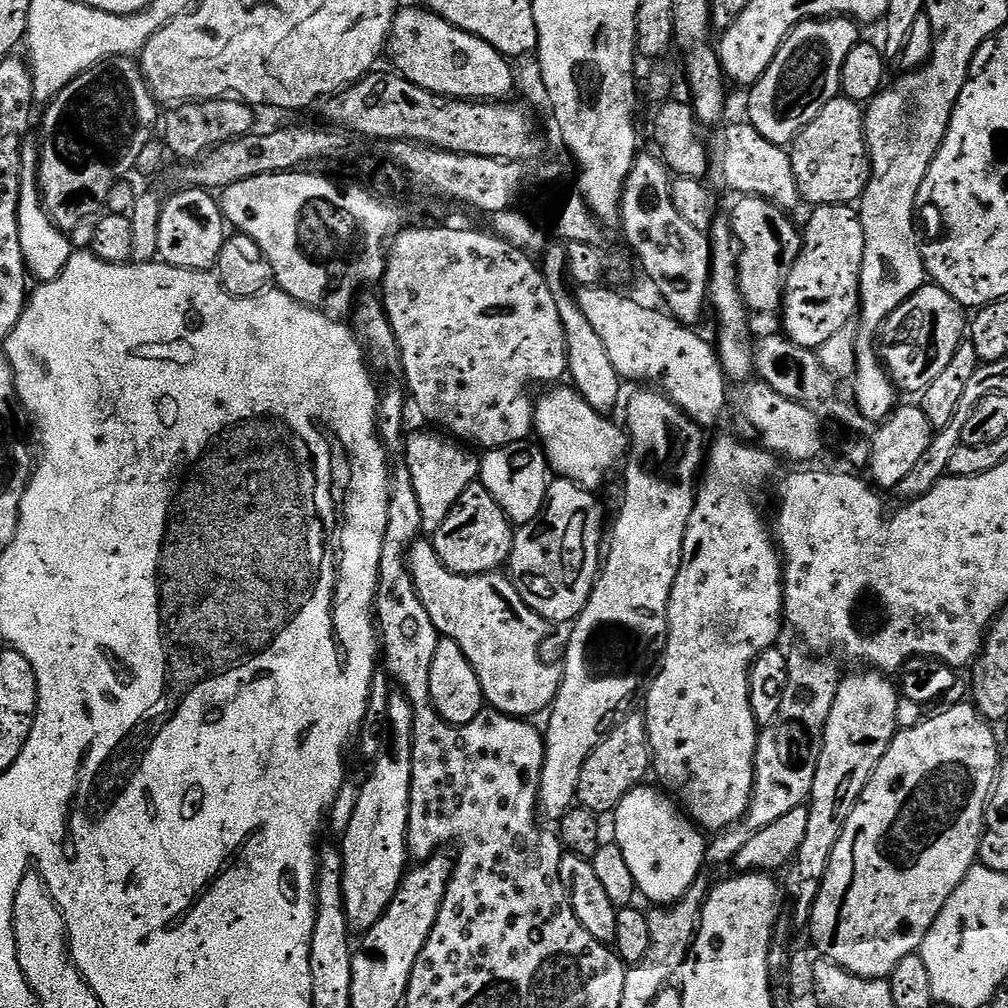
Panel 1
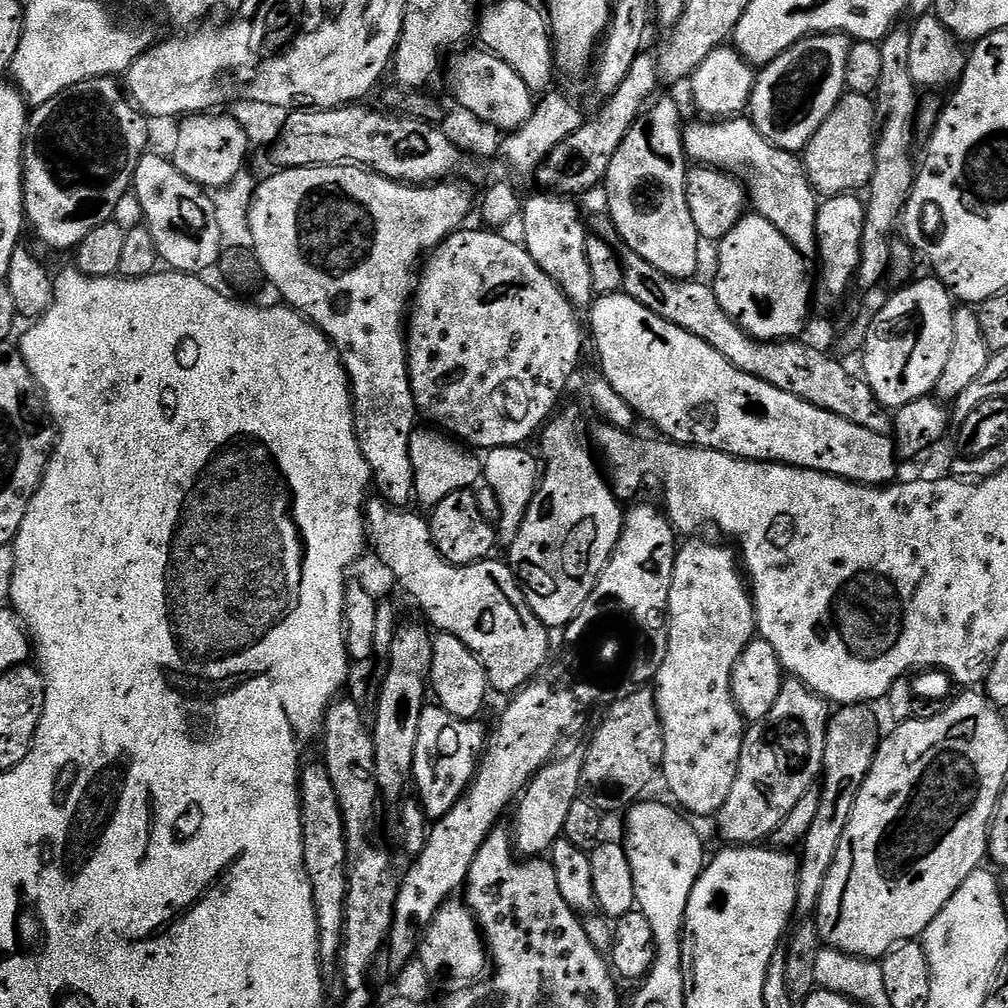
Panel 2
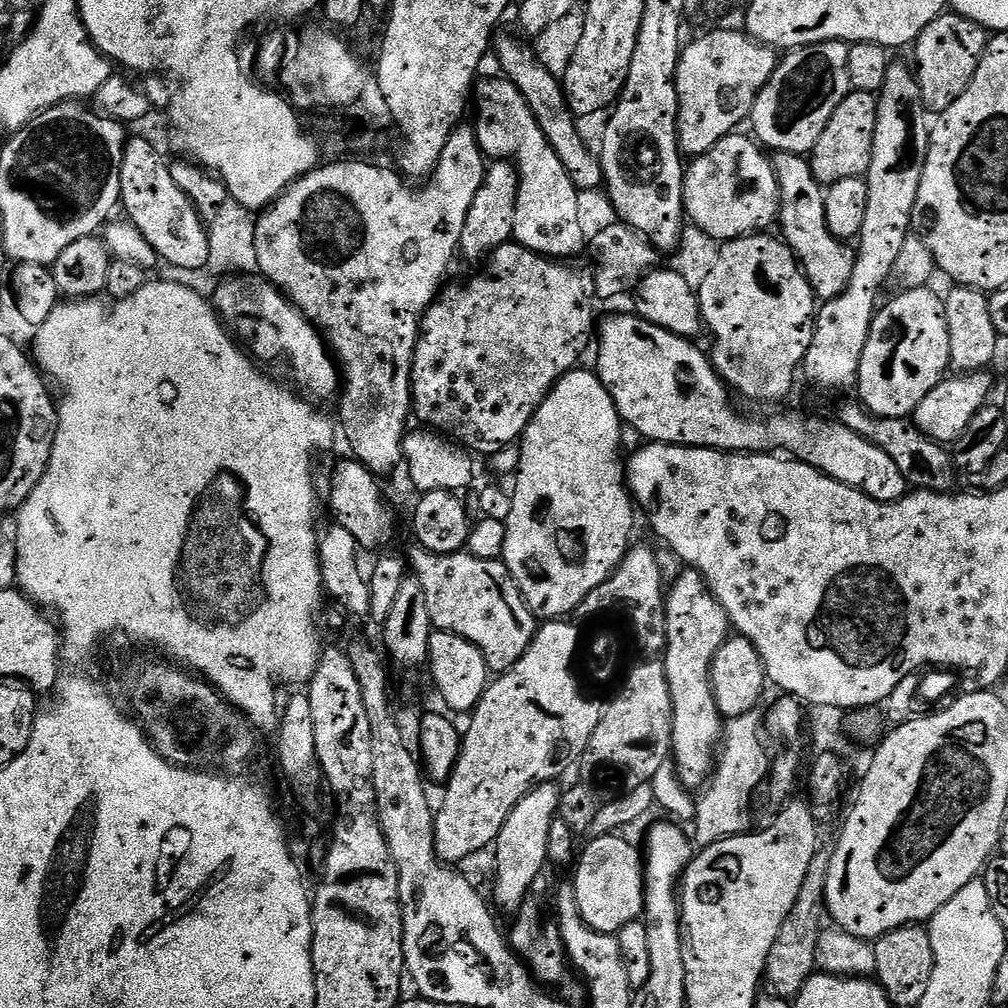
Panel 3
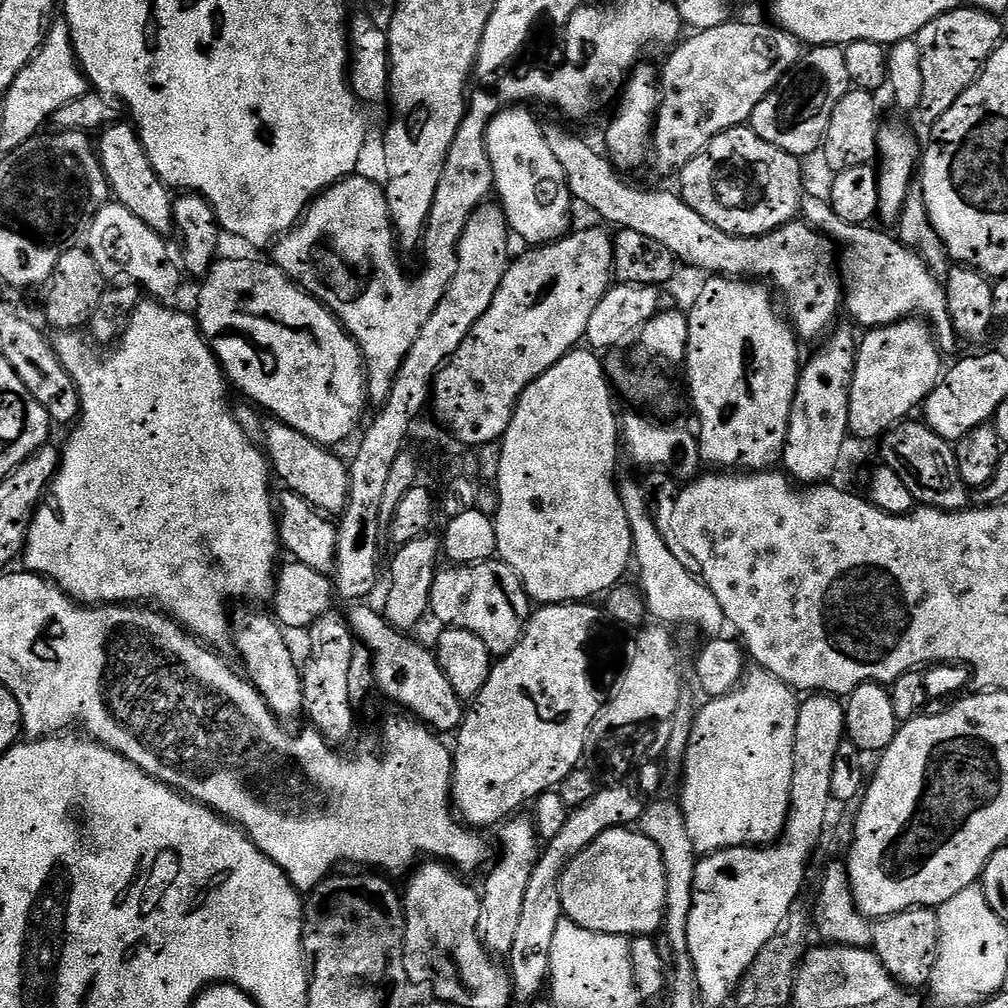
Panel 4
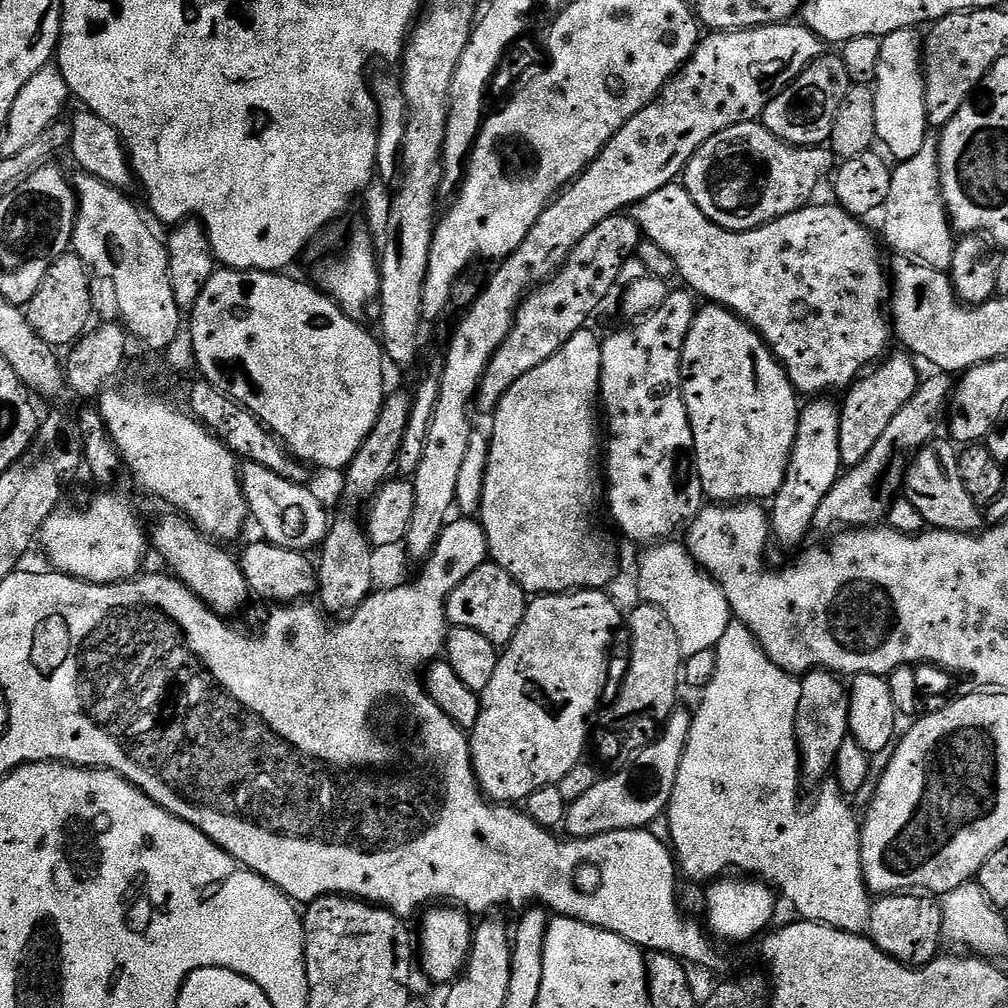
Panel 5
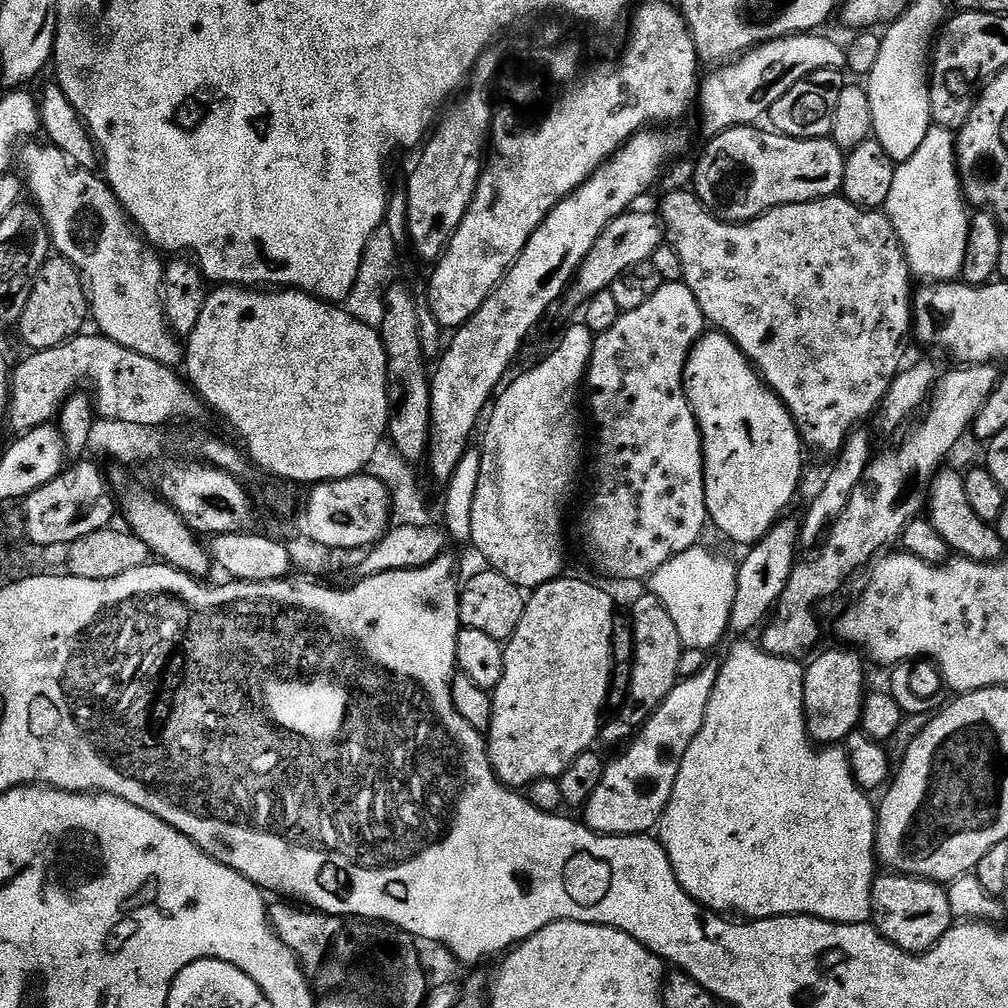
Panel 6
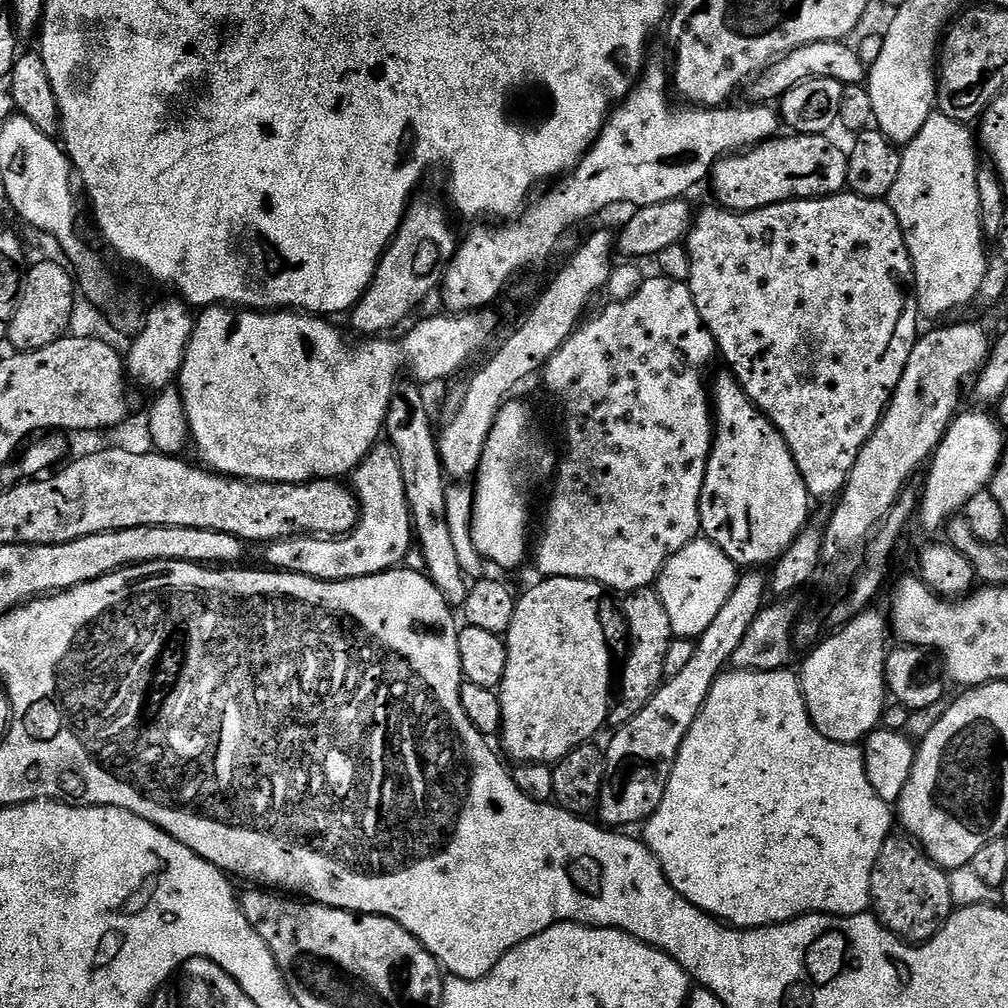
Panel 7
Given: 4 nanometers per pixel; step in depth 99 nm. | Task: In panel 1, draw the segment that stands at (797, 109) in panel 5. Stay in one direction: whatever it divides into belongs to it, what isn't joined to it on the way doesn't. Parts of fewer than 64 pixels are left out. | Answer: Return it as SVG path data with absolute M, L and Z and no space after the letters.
M835 15L831 18L821 18L818 20L805 20L803 24L796 25L792 33L785 38L784 44L778 50L778 54L770 62L770 66L765 70L764 76L751 85L748 96L748 116L747 119L770 142L781 146L791 145L796 139L796 135L818 114L822 114L824 107L833 98L841 95L840 79L842 78L842 62L846 62L846 54L854 50L856 44L861 43L861 29L857 21Z

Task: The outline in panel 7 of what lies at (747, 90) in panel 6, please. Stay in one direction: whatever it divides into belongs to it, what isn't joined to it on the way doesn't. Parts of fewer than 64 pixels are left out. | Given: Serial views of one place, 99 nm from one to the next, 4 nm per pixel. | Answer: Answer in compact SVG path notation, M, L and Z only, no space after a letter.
M842 40L830 42L814 42L802 46L793 52L787 52L774 64L768 65L759 76L751 81L752 100L756 102L779 101L791 88L814 78L834 78L839 84L864 84L866 80L866 65L856 53L851 43Z

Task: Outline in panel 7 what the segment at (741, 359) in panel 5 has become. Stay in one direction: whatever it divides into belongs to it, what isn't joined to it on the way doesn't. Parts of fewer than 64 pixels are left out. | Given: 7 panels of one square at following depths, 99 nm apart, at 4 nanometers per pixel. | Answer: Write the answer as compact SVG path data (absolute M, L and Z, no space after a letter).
M728 370L722 372L710 384L710 400L714 405L714 439L700 495L700 531L741 569L752 570L764 566L760 564L775 564L792 545L794 538L798 538L798 534L810 522L810 497L786 438L782 438L780 431L753 404L736 377Z

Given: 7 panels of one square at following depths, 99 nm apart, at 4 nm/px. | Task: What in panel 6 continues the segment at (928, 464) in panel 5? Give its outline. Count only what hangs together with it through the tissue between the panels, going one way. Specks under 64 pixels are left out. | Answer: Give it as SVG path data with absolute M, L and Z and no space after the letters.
M951 466L941 468L932 479L932 486L928 490L926 518L957 557L976 560L980 564L995 564L1005 555L1005 540L998 538L995 527L982 522L982 518L978 518L978 514L970 510L964 477L959 471L956 473Z

